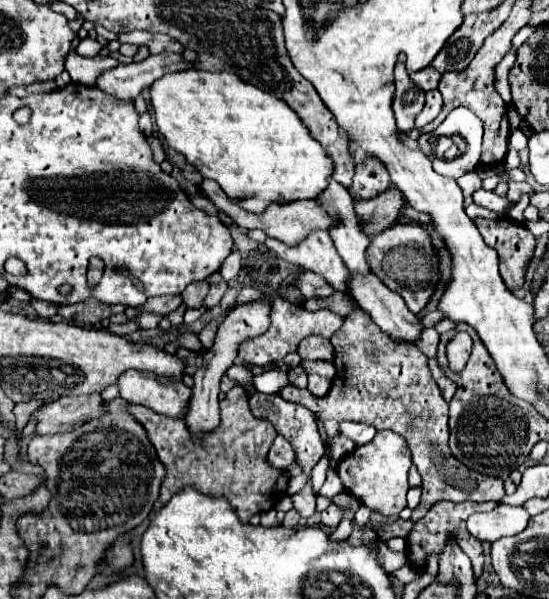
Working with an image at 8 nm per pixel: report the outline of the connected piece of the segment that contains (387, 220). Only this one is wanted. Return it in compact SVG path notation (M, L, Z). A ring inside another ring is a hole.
M389 188L385 194L369 202L355 202L357 220L367 220L367 224L361 224L363 234L375 236L383 232L387 226L393 226L399 216L401 204L403 194L397 188Z

